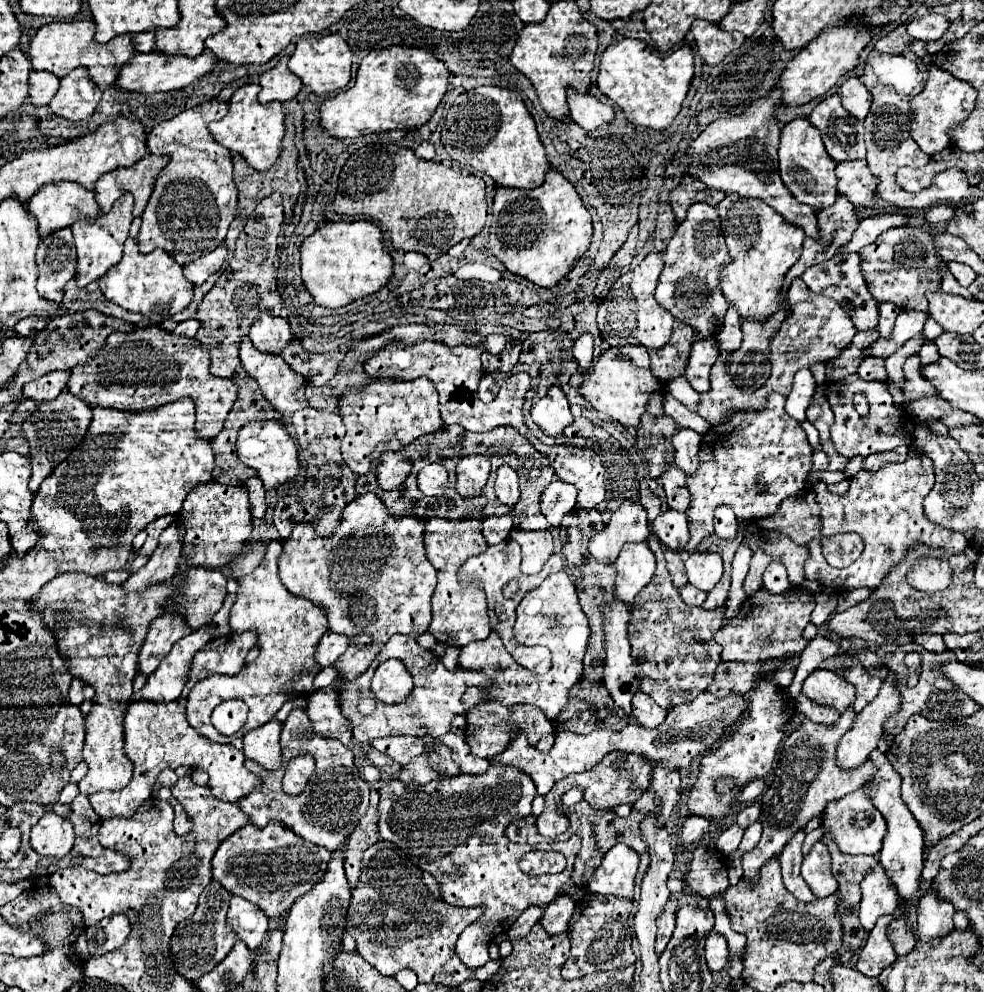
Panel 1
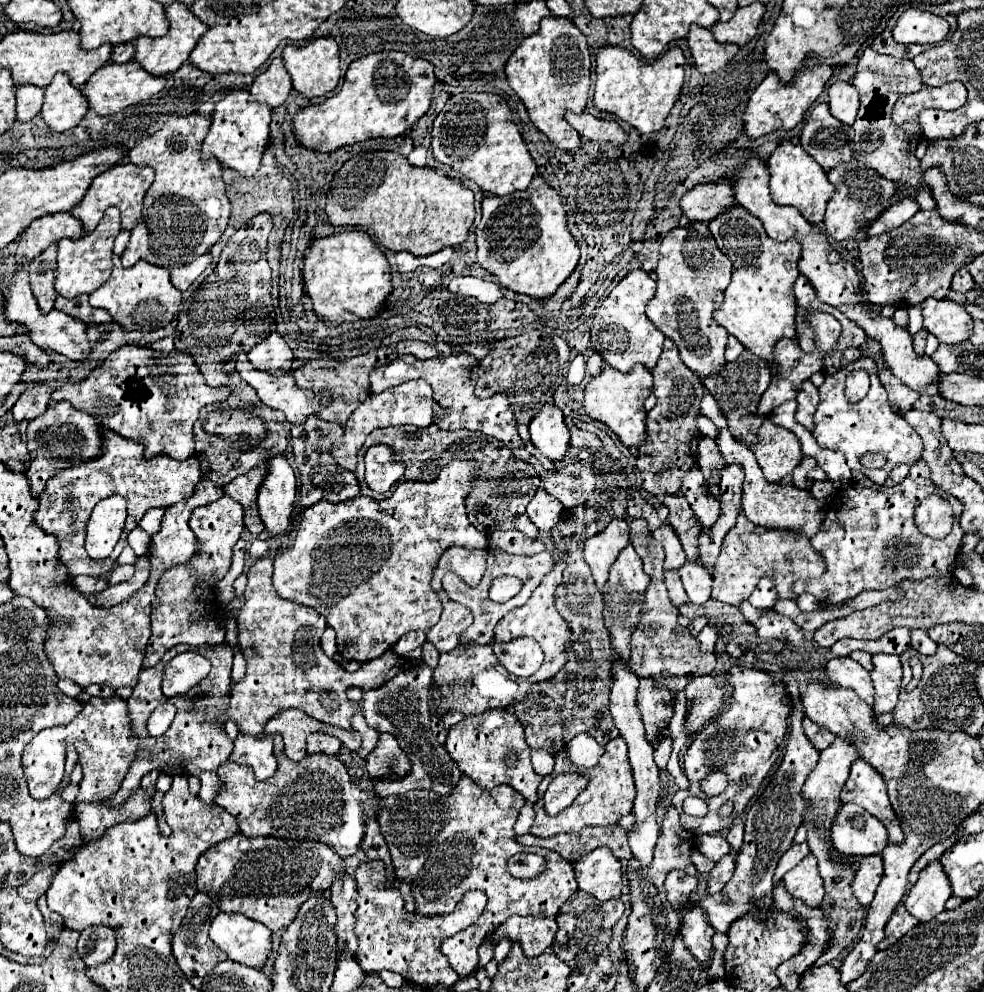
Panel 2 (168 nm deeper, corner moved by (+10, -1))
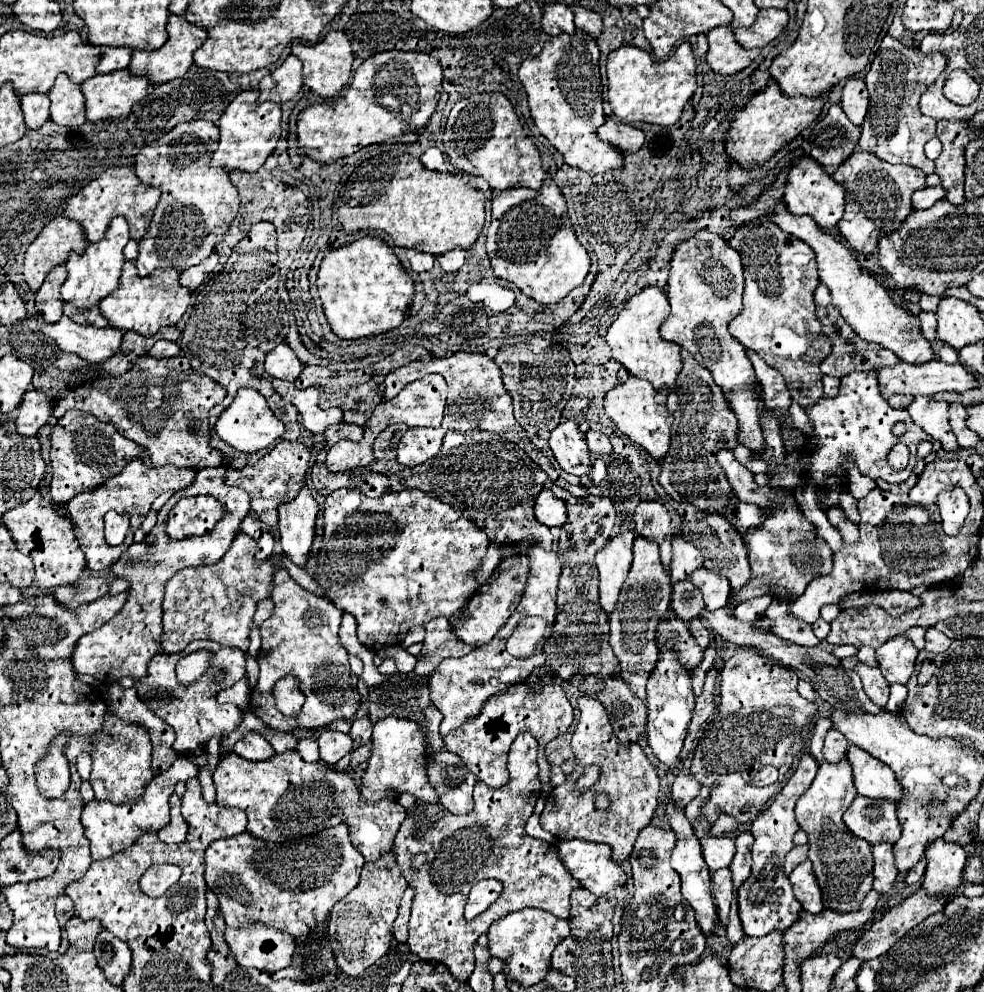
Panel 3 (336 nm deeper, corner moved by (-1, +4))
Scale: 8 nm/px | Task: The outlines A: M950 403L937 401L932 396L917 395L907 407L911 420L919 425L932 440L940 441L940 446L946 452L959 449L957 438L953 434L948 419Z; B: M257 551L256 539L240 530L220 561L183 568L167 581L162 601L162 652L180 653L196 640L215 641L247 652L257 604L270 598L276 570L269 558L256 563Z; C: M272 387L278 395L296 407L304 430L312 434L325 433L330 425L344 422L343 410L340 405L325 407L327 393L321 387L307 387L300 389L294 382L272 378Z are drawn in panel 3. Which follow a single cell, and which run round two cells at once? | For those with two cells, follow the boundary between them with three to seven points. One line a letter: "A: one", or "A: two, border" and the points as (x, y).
A: one
B: one
C: one

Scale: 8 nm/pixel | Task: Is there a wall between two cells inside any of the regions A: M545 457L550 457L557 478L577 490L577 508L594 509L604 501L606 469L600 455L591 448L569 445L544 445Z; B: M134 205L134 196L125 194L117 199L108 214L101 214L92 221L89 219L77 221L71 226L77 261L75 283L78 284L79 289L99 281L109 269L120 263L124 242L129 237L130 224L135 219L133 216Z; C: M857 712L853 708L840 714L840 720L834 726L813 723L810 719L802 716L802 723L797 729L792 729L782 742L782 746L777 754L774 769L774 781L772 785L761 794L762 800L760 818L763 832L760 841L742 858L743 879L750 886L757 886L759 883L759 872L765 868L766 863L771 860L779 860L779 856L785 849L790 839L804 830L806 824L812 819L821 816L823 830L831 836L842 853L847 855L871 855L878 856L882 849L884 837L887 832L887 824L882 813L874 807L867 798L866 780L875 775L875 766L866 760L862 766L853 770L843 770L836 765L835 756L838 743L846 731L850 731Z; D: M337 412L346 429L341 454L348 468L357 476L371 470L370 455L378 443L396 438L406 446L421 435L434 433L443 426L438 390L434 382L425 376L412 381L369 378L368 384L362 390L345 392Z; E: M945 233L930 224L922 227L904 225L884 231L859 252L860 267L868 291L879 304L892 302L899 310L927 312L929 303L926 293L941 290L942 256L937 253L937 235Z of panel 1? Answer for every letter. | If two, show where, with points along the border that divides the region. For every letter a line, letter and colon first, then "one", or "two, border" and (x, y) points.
A: one
B: one
C: two, border (865, 785), (849, 792), (838, 800), (831, 801), (823, 809), (821, 816)
D: one
E: one

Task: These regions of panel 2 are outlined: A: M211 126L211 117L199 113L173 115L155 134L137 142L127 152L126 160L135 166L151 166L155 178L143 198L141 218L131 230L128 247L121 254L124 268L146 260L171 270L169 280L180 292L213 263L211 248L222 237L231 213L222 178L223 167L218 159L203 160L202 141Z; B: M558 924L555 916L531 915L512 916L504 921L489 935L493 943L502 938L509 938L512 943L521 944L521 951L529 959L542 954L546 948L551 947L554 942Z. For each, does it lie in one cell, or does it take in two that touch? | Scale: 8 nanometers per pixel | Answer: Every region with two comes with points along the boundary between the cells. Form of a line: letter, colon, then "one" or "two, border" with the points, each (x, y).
A: two, border (210, 252), (202, 253), (193, 260), (184, 265), (179, 265), (171, 271)
B: one

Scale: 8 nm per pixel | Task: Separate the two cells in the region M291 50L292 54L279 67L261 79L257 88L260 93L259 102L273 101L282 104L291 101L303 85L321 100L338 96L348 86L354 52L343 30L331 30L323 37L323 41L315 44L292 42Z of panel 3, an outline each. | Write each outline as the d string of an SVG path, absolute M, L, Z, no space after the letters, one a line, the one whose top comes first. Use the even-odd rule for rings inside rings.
M331 30L323 37L323 41L308 44L302 41L291 43L292 54L302 63L302 81L308 90L321 100L338 96L350 81L354 52L349 38L343 30Z
M294 54L289 55L269 75L265 75L258 84L259 102L273 101L285 103L291 101L301 91L302 63Z

